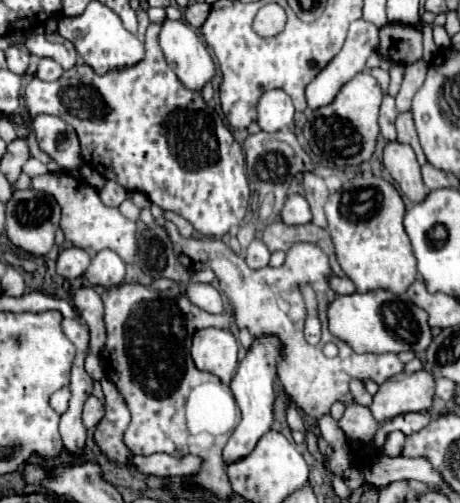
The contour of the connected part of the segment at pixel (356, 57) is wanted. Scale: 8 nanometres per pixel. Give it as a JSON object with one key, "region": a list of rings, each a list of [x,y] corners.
{"region":[[[363,18],[355,20],[349,26],[347,40],[345,40],[341,52],[321,70],[321,74],[315,78],[315,82],[311,82],[311,86],[307,86],[307,104],[309,104],[309,108],[319,108],[319,106],[325,106],[327,102],[331,102],[345,82],[349,82],[355,74],[365,70],[367,58],[373,52],[377,52],[377,48],[379,48],[379,28],[373,22],[367,22]]]}

